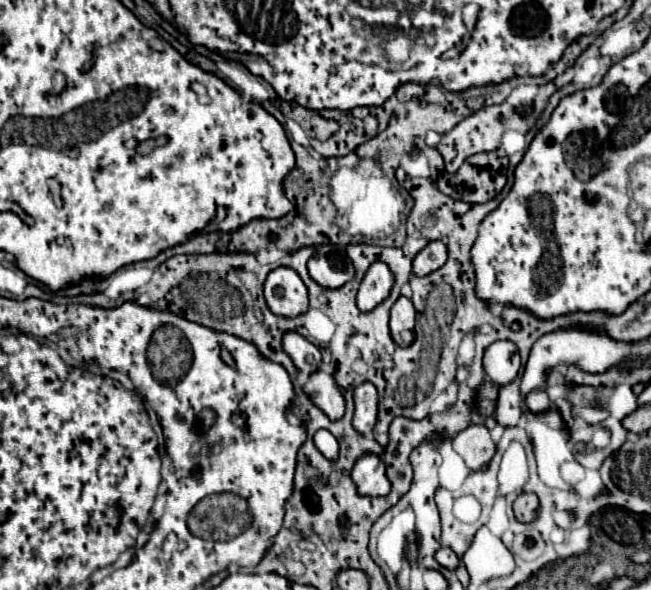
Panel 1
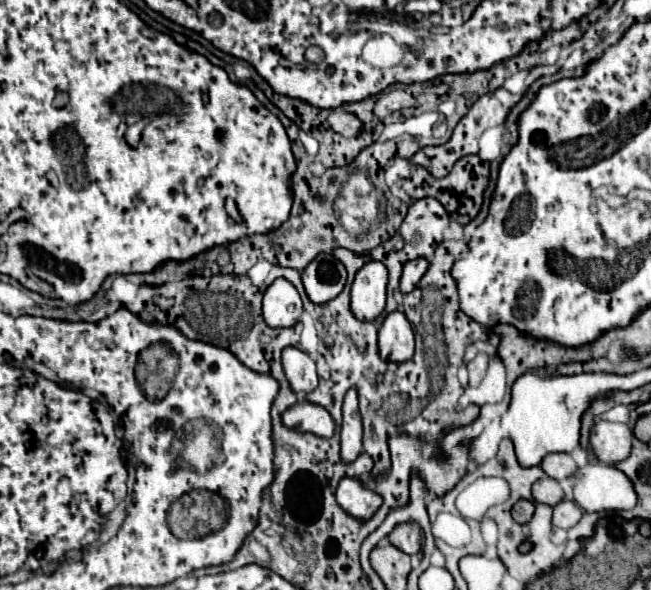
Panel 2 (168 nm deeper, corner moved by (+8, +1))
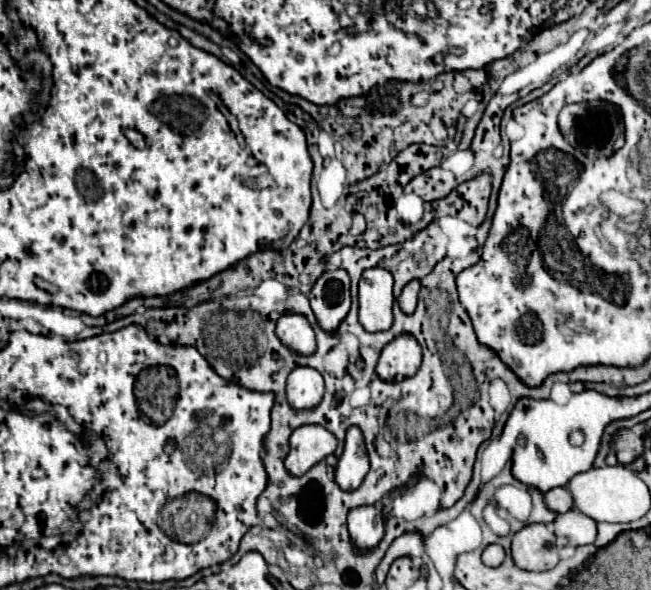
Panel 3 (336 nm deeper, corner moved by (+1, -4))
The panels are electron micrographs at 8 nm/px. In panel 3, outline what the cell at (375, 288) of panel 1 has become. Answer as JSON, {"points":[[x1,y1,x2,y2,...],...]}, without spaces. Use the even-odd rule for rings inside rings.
{"points":[[369,268,359,282,359,322,367,332,383,332,393,324,393,276,385,268]]}

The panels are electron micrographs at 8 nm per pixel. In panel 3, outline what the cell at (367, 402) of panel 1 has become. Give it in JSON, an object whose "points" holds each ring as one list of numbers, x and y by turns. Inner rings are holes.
{"points":[[351,426,347,430,345,438,345,450,337,464,337,484,343,490,355,490,363,482,365,474,369,472,369,458,365,450,365,438,363,432,357,426]]}

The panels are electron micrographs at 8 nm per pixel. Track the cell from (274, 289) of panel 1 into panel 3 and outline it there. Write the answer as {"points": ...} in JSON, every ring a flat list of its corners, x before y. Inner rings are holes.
{"points":[[289,312,279,316,275,332,281,342,285,342,285,346,289,346,291,350,299,354,315,352,315,332,303,314]]}

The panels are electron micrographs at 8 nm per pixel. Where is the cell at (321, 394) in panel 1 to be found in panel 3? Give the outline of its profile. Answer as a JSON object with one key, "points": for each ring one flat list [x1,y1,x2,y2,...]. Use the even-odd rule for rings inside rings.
{"points":[[305,424,293,430,291,438,291,452,285,458,285,466,291,474,301,476,321,458,333,454,337,448,337,438,327,428,317,424]]}

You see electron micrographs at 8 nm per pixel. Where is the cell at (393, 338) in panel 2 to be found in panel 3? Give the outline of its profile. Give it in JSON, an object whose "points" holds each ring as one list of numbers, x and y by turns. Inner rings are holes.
{"points":[[411,334,395,336,381,352,377,374,383,380,401,380,413,376,421,366,421,346]]}

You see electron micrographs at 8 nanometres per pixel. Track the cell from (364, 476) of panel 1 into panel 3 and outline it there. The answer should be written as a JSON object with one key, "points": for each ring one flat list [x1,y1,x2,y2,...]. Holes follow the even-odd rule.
{"points":[[357,506,347,516,349,534,361,550,371,550,379,544,385,532,383,514,379,506]]}

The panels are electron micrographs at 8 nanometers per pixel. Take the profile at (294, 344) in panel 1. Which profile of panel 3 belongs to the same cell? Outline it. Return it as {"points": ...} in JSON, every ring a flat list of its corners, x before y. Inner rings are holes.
{"points":[[297,366,287,378,287,402,295,408,313,408,323,398,323,376,309,366]]}

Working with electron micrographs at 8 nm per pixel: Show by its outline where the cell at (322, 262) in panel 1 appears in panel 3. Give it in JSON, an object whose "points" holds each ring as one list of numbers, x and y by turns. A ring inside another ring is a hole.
{"points":[[325,270,309,292,311,308,323,330,333,332,349,312,349,274,345,270]]}

